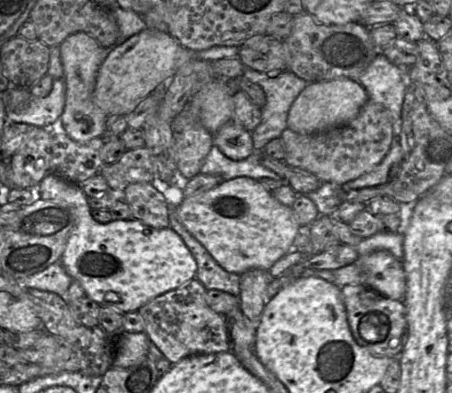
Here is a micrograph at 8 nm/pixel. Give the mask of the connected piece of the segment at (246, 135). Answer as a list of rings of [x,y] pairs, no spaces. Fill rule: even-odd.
[[[233,121],[227,122],[213,134],[213,145],[235,161],[244,160],[254,152],[251,132]]]

